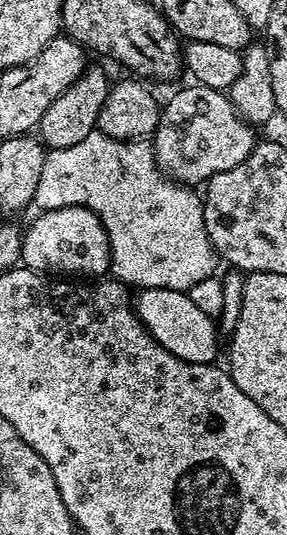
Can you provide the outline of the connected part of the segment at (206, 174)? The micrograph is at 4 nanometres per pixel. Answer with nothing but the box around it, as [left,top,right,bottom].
[150,85,258,185]

